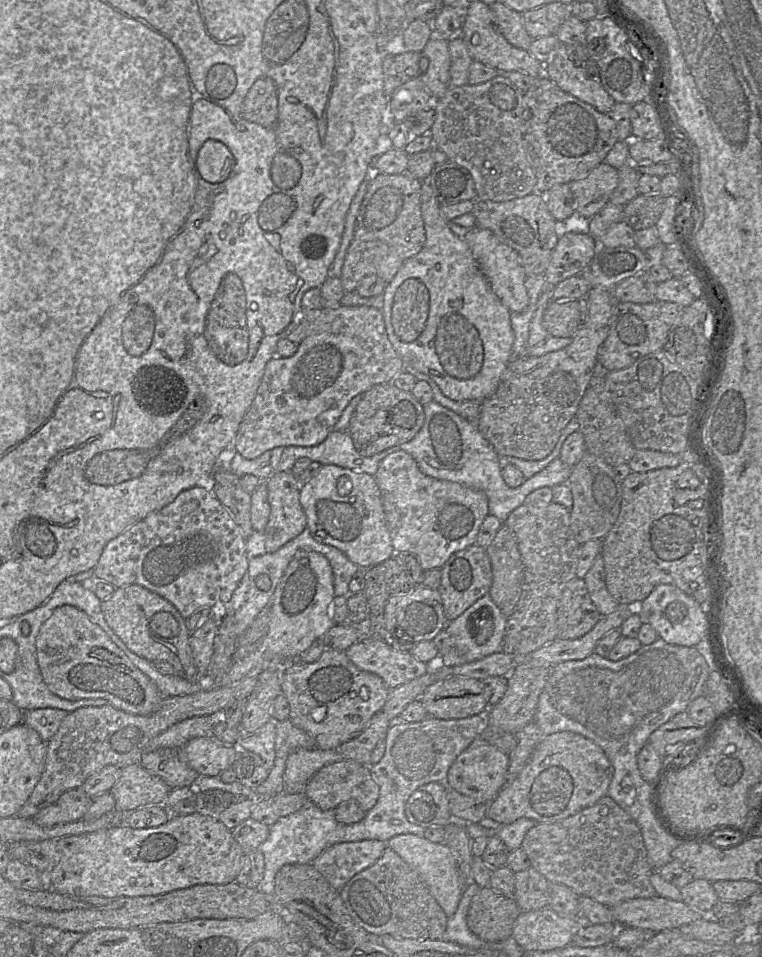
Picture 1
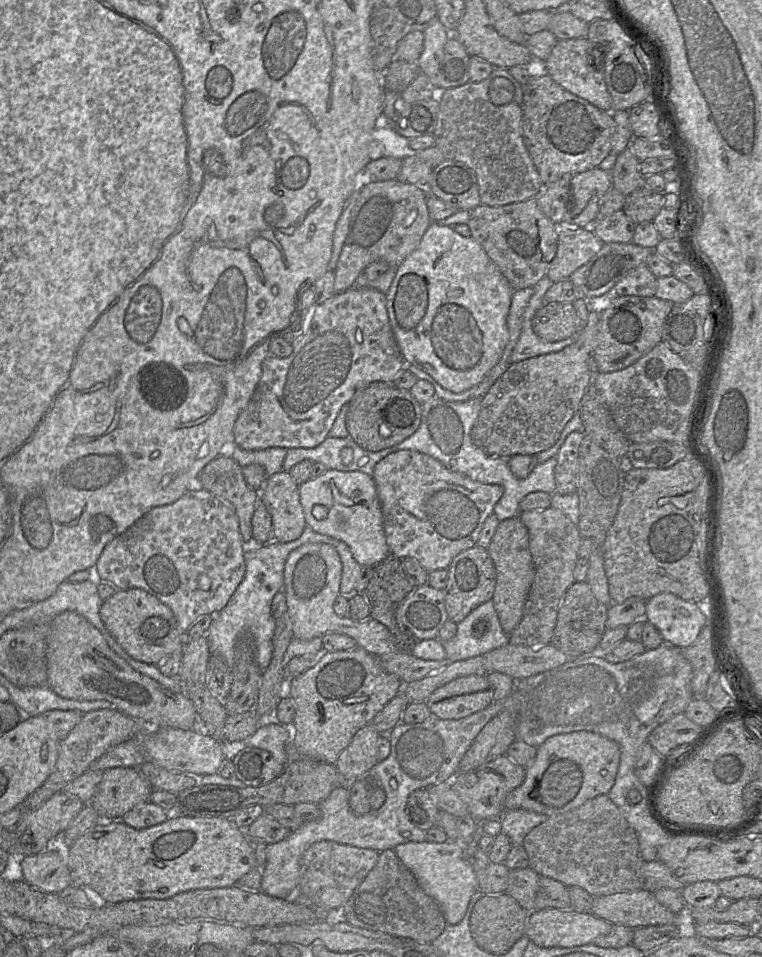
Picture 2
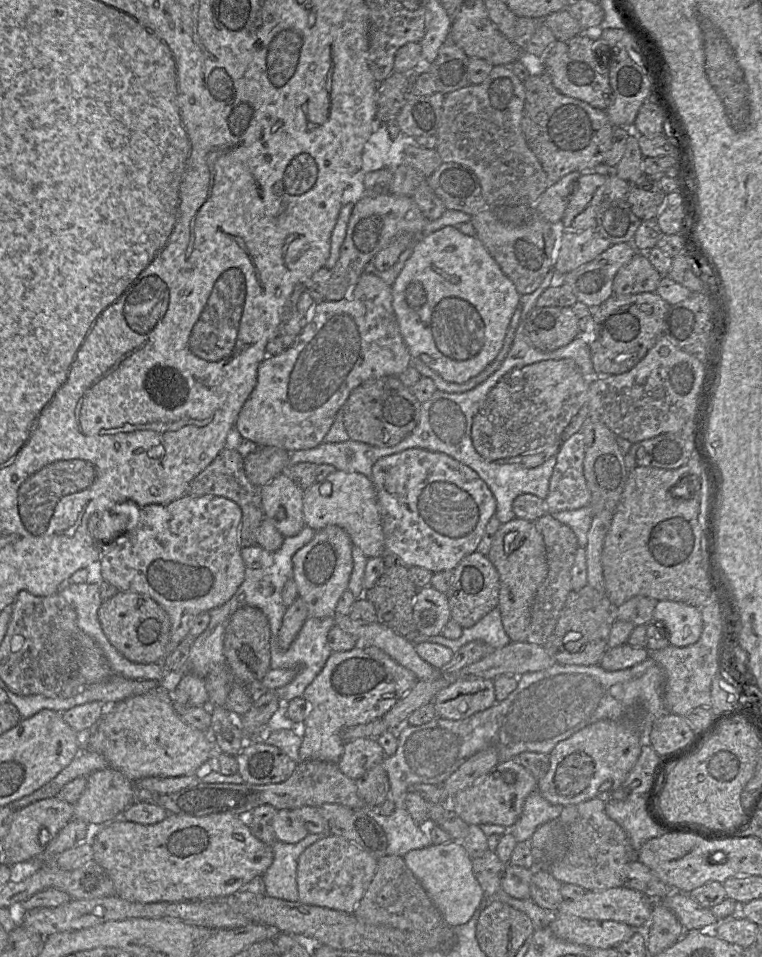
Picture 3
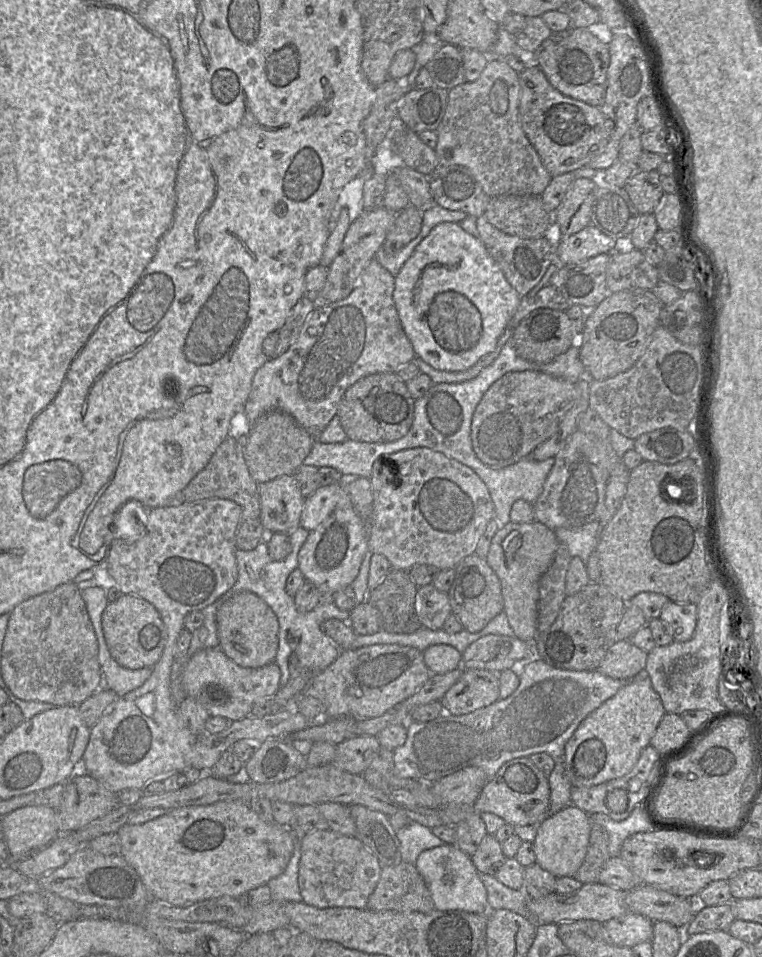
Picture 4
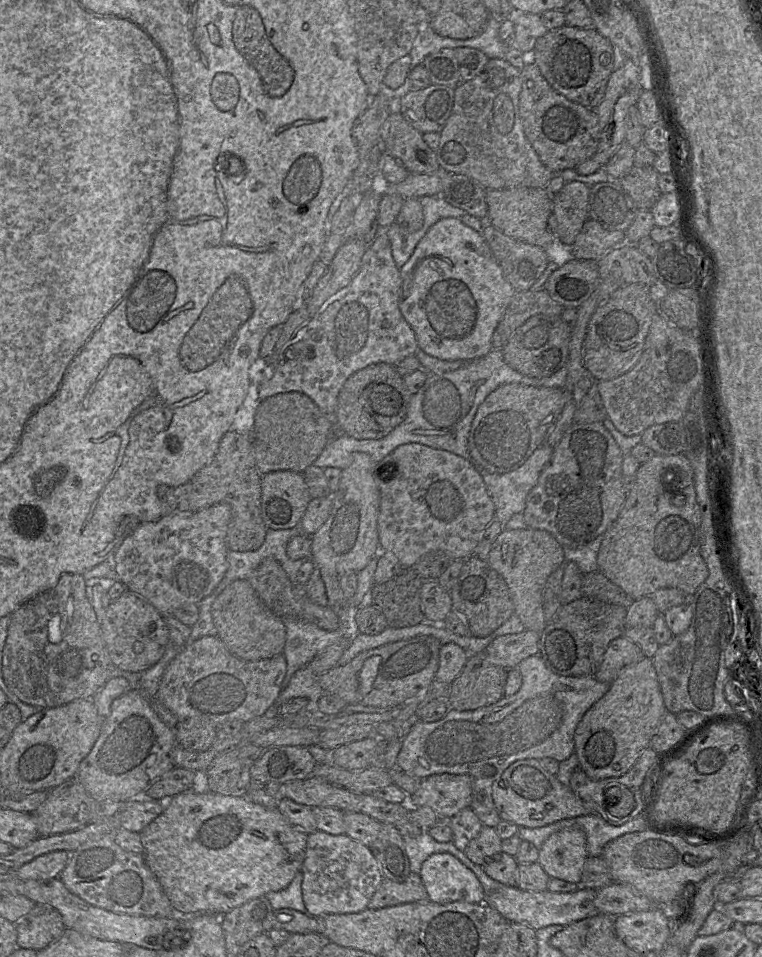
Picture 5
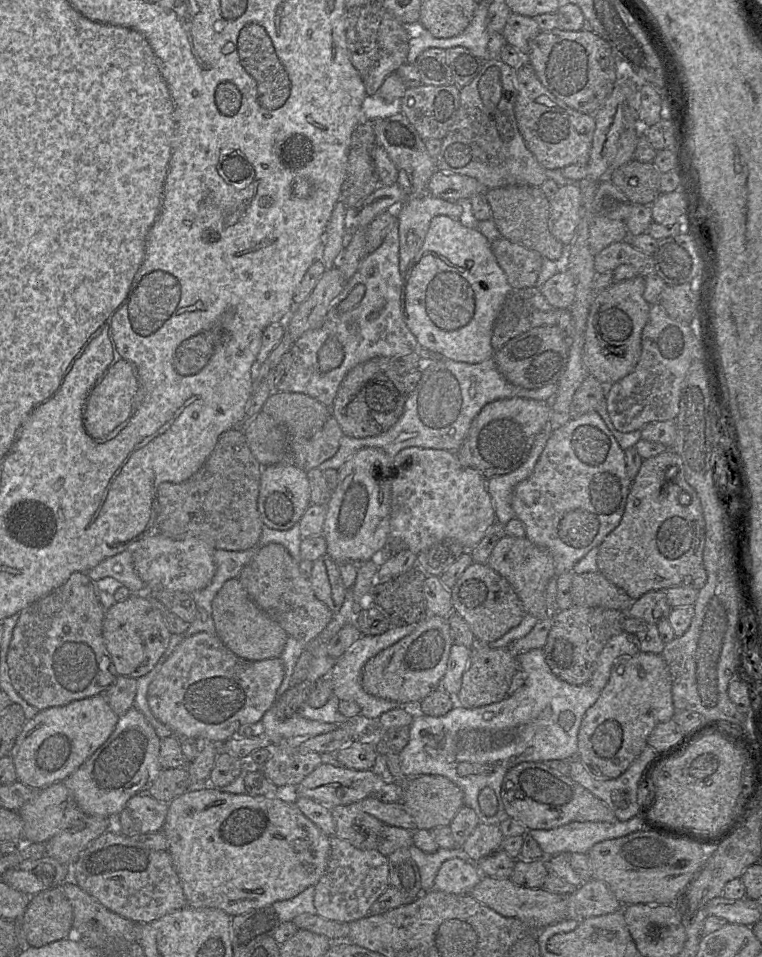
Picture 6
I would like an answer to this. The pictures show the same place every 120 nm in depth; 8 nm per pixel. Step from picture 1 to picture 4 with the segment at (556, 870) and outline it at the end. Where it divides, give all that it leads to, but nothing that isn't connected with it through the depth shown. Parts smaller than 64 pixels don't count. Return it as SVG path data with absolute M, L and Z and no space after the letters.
M592 823L587 853L574 878L582 884L600 883L600 873L610 858L606 831Z

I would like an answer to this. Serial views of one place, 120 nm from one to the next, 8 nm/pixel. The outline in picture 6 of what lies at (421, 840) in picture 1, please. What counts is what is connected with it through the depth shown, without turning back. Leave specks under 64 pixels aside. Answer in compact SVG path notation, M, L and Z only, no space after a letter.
M450 858L439 868L434 889L452 894L469 894L482 876L477 865L460 858Z

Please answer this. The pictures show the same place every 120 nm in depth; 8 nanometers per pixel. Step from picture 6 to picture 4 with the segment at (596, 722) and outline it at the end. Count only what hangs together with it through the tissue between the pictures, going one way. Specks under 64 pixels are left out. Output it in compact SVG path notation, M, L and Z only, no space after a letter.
M643 670L625 682L618 692L592 711L565 744L563 763L573 787L591 787L629 773L642 750L650 745L657 726L666 713L660 696Z

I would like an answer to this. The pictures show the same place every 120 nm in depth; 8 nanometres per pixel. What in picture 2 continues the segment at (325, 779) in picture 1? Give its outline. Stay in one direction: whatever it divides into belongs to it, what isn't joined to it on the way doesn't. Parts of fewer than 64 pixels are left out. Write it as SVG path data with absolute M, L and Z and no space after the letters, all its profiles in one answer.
M372 772L345 784L350 792L349 806L356 815L364 815L372 809L380 808L386 797L379 780Z

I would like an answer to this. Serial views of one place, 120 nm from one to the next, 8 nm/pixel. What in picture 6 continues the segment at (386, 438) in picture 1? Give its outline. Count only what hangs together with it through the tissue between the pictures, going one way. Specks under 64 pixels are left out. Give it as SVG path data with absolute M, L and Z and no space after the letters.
M374 357L351 368L343 378L331 408L343 434L354 438L378 436L388 431L402 416L407 399L394 358Z

